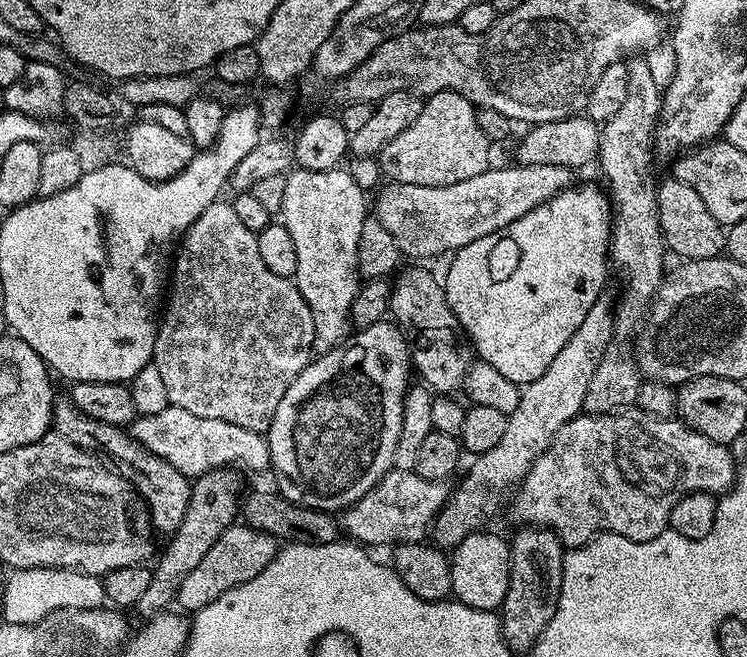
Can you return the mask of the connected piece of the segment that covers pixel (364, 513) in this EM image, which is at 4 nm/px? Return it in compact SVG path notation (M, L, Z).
M416 472L388 473L371 488L358 502L343 509L342 528L353 541L361 546L368 544L414 544L429 535L432 521L447 502L450 488L445 481L427 480Z

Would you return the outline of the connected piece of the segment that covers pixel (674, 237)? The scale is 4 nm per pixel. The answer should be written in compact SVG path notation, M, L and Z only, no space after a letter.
M668 178L656 190L656 212L659 214L660 232L663 234L665 247L680 256L679 259L705 260L721 255L727 245L725 227L714 218L698 190L686 186L686 182L675 178Z

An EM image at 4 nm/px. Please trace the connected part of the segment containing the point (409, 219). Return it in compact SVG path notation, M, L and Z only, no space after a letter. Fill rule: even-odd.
M513 163L511 167L496 168L496 166L490 166L482 174L474 174L474 178L466 178L466 182L454 182L454 186L418 186L417 184L401 184L399 182L389 183L389 188L384 188L377 194L376 204L374 200L374 219L382 222L382 226L386 226L386 230L390 230L394 242L399 246L401 253L405 257L440 256L443 252L454 254L459 248L465 248L470 242L474 242L478 238L486 238L486 234L494 234L498 230L510 226L510 222L522 218L522 214L530 214L530 210L534 210L540 204L545 204L547 200L554 198L558 193L563 192L565 188L573 187L574 184L574 180L572 180L572 176L574 176L573 169L566 166L522 166L521 164Z

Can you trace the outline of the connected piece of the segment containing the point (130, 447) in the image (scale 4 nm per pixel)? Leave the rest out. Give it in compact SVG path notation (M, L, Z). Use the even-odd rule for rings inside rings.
M60 402L55 405L54 428L57 433L71 434L77 441L89 440L92 444L101 444L114 459L121 460L128 467L127 475L134 481L134 488L139 499L148 500L147 507L150 509L150 523L153 529L157 533L175 532L177 526L182 522L182 514L186 512L186 506L190 502L192 485L189 477L174 470L174 466L170 466L170 462L166 462L162 458L158 458L158 454L150 454L150 450L146 450L146 446L142 446L133 438L131 431L86 418L71 402L64 402L64 404Z

